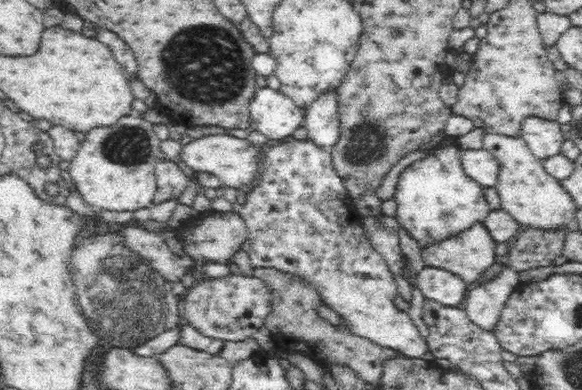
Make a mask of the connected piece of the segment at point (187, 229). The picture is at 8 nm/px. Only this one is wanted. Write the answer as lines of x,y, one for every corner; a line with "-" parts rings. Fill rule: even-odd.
212,210
200,213
192,219
184,221
176,230
182,241
182,249
185,255
194,262
195,269
202,272
208,263
226,265
232,261
242,247
242,243
248,239
248,228
243,217
236,212
219,212

